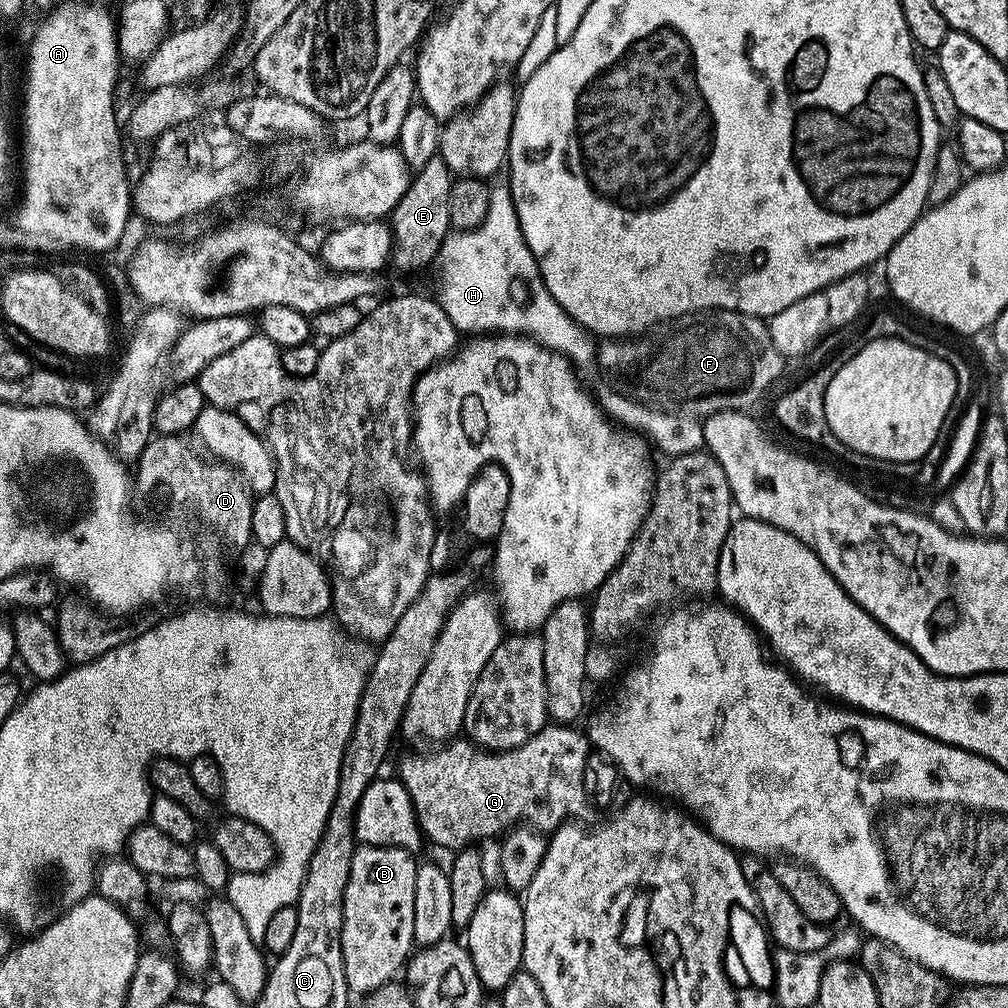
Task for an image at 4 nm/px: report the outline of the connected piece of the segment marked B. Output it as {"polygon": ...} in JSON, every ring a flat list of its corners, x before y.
{"polygon":[[357,847,344,891,342,954,349,993,371,994,405,967,414,948,414,878,417,857,404,848]]}

